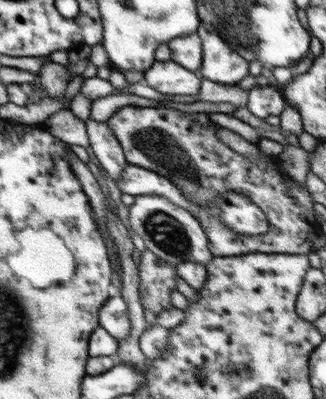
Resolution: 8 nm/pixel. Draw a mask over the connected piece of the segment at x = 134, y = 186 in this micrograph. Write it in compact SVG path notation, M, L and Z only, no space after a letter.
M129 163L122 173L122 179L117 181L117 186L122 193L128 193L128 195L156 194L165 197L173 204L188 210L192 215L193 211L197 210L197 205L189 201L189 197L184 195L183 189L178 188L174 181L138 165Z

